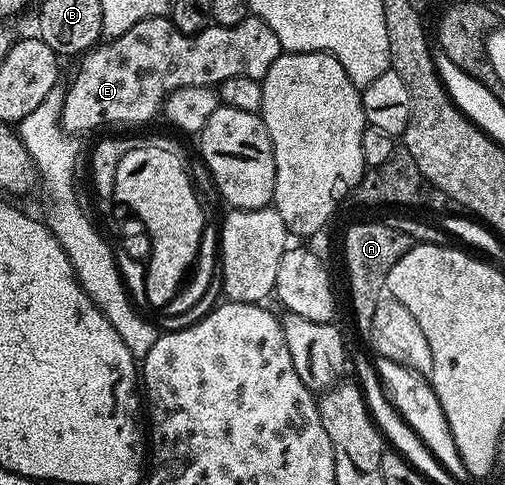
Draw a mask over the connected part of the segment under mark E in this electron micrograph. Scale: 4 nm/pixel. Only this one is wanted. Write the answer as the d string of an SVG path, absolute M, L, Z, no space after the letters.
M160 16L157 18L146 18L137 24L133 24L133 28L129 28L129 32L125 32L121 36L104 41L102 44L96 45L90 52L82 55L83 63L79 66L79 71L75 74L75 79L71 82L71 87L65 90L63 94L63 116L62 123L64 130L68 134L78 135L78 130L91 130L94 126L103 126L106 122L147 122L154 114L158 115L161 110L161 103L168 94L177 88L185 88L186 86L210 86L218 87L219 83L229 80L229 76L249 76L262 80L269 72L269 68L279 59L281 47L277 40L277 32L273 32L273 28L269 28L267 22L262 22L258 16L248 16L245 20L241 20L241 24L233 24L232 26L209 25L199 34L186 34L181 32L175 25L171 23L170 17Z

